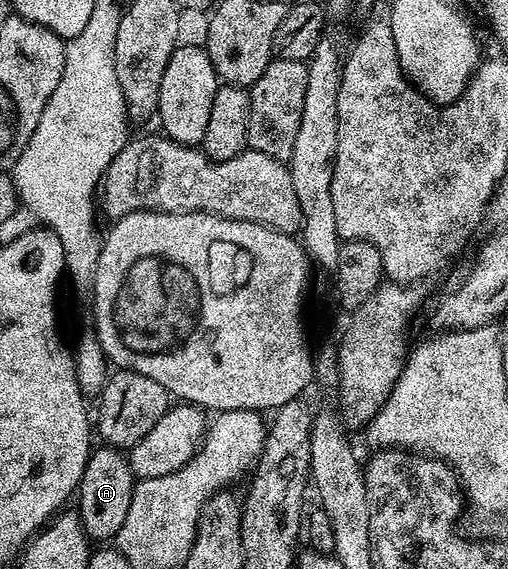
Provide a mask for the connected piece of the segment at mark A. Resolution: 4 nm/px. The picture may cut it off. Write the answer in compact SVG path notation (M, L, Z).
M99 446L92 451L77 489L79 520L83 523L88 538L92 541L111 542L118 537L125 522L125 514L129 514L131 492L135 489L136 483L135 475L127 465L126 455L120 449Z

